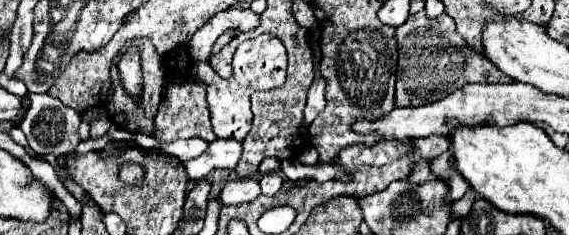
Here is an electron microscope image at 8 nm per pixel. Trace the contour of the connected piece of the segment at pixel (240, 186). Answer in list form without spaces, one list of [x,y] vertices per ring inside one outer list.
[[[240,178],[226,182],[226,186],[220,192],[220,200],[224,206],[230,206],[230,204],[252,202],[258,194],[260,194],[260,186],[254,178]]]

